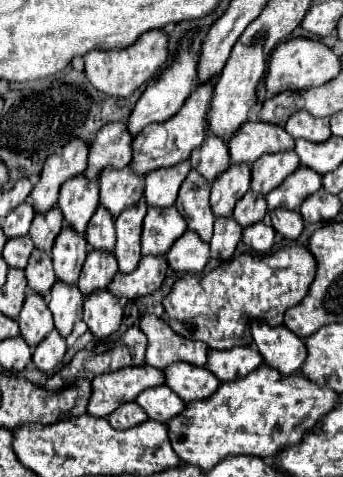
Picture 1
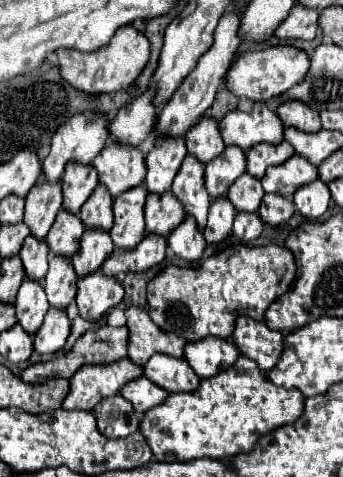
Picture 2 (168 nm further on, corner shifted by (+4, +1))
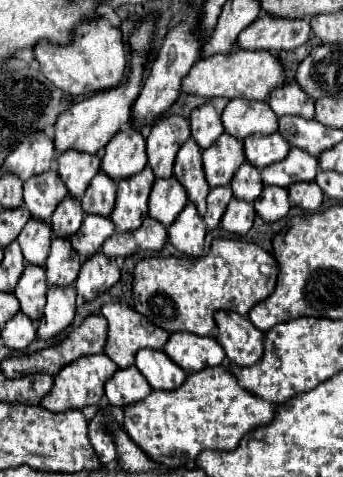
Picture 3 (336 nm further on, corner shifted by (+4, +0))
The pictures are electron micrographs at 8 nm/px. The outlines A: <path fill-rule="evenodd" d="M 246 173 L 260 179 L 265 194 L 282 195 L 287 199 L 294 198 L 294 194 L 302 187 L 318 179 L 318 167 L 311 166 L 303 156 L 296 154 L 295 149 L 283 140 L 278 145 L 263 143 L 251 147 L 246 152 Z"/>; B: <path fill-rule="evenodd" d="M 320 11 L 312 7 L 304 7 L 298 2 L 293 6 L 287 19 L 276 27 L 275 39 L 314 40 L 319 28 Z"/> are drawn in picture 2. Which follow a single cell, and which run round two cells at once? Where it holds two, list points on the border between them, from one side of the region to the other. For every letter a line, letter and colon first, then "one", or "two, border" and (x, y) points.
A: two, border (295, 153), (280, 165), (271, 166), (262, 176), (262, 179)
B: one

